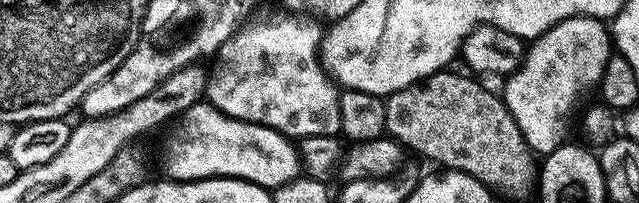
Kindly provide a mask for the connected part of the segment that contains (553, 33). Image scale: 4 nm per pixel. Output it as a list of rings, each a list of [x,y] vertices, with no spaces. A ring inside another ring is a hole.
[[[571,17],[560,21],[527,47],[519,69],[505,79],[502,97],[514,116],[524,142],[540,156],[565,145],[570,118],[582,97],[599,87],[614,50],[609,27],[598,18]]]

